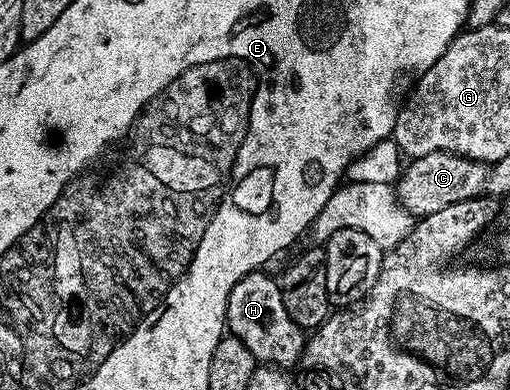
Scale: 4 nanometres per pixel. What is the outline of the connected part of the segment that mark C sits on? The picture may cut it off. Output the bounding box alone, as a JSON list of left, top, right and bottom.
[395,151,488,220]

